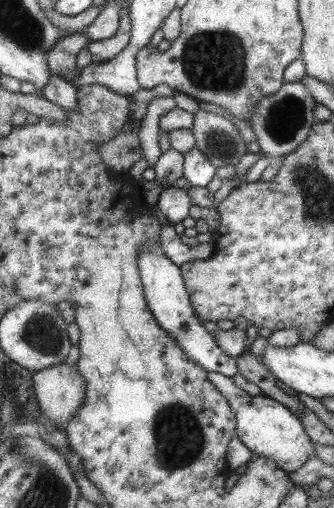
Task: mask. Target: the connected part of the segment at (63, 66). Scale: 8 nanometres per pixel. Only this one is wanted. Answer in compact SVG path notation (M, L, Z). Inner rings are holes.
M72 33L63 36L47 51L47 66L52 75L63 77L71 86L73 79L79 74L75 65L77 53L90 41L85 34Z

